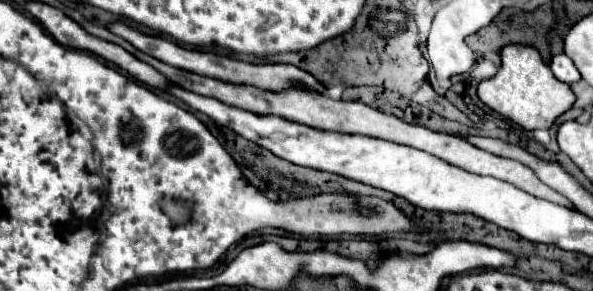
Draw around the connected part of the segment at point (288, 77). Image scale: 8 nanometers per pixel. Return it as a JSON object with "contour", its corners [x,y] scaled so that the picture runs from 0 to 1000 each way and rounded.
{"contour":[[[207,76],[187,82],[184,103],[194,110],[197,124],[211,131],[218,151],[234,165],[238,179],[248,179],[251,192],[275,206],[278,220],[288,220],[295,234],[309,234],[309,241],[319,241],[319,247],[336,247],[342,261],[363,261],[366,275],[386,275],[386,289],[430,289],[433,302],[450,302],[454,316],[481,316],[481,309],[494,309],[494,302],[518,302],[518,309],[531,309],[538,323],[551,323],[551,302],[538,275],[531,275],[521,247],[497,234],[497,227],[487,227],[487,220],[417,220],[417,213],[406,213],[406,206],[396,206],[396,199],[359,186],[359,179],[315,172],[315,165],[309,165],[309,158],[288,144],[288,137],[238,117],[234,103],[211,89]]]}

